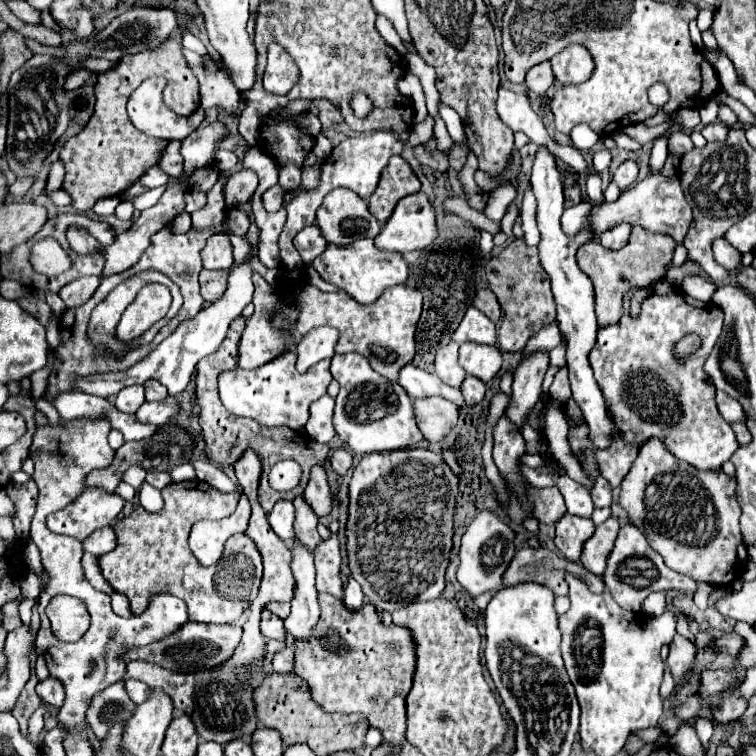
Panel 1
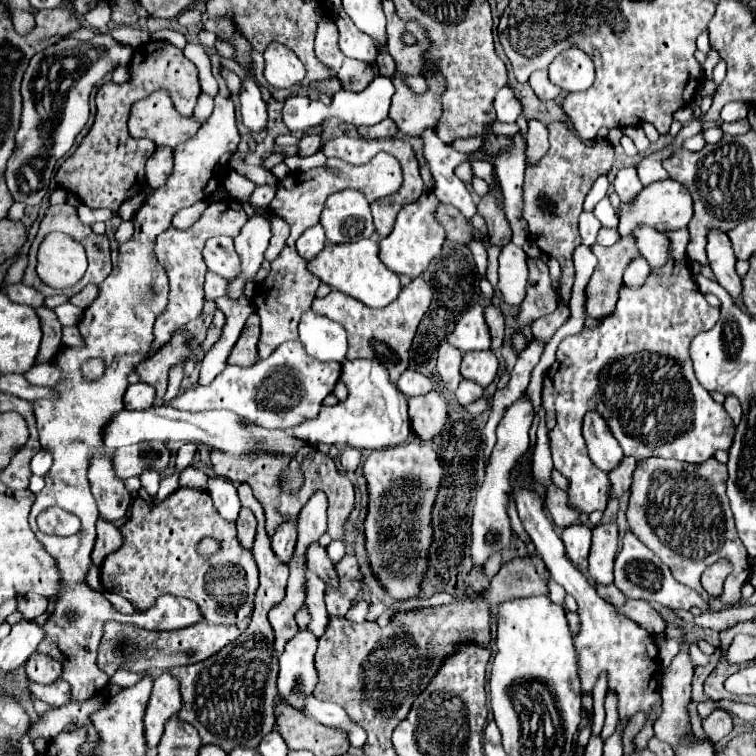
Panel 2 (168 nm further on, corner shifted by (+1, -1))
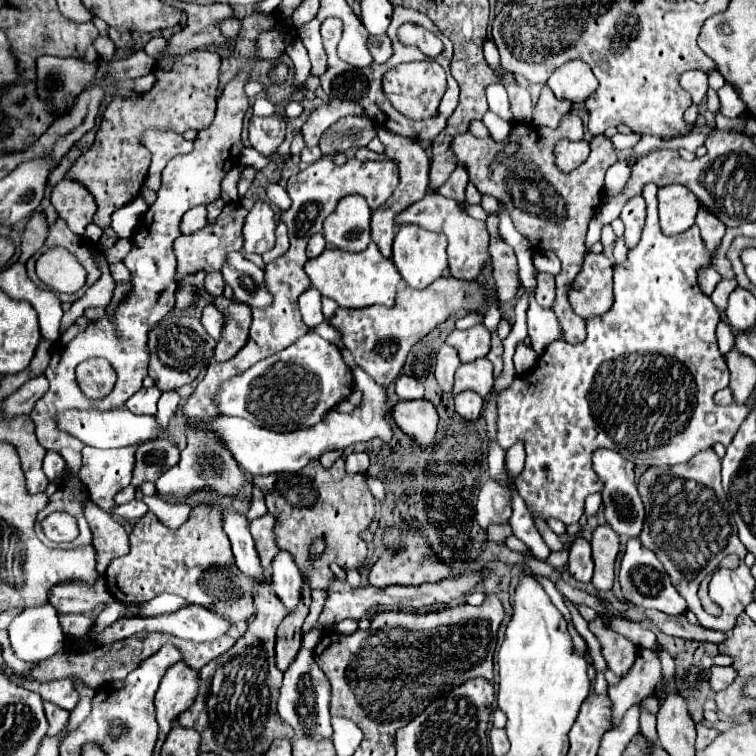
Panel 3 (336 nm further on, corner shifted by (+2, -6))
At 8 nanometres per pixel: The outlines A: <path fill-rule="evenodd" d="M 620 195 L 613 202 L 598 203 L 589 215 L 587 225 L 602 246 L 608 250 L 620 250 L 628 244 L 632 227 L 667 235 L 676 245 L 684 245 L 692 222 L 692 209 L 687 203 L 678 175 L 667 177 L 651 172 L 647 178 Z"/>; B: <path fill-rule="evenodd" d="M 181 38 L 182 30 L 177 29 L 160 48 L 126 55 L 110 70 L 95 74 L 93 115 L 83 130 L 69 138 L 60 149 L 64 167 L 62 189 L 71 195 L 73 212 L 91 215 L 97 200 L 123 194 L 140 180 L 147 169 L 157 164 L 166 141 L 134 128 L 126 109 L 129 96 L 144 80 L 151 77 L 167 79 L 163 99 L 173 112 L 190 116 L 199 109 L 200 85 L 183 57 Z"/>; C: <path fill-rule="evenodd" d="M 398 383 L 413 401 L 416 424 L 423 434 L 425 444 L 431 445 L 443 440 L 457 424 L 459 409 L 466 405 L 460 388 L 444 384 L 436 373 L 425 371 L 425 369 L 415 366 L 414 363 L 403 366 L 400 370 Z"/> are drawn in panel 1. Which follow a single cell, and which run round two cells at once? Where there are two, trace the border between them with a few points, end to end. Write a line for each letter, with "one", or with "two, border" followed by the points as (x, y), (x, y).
A: two, border (631, 227), (627, 223), (618, 223), (613, 227), (607, 228), (597, 238)
B: one
C: two, border (413, 401), (416, 398), (441, 395), (452, 402), (458, 409)

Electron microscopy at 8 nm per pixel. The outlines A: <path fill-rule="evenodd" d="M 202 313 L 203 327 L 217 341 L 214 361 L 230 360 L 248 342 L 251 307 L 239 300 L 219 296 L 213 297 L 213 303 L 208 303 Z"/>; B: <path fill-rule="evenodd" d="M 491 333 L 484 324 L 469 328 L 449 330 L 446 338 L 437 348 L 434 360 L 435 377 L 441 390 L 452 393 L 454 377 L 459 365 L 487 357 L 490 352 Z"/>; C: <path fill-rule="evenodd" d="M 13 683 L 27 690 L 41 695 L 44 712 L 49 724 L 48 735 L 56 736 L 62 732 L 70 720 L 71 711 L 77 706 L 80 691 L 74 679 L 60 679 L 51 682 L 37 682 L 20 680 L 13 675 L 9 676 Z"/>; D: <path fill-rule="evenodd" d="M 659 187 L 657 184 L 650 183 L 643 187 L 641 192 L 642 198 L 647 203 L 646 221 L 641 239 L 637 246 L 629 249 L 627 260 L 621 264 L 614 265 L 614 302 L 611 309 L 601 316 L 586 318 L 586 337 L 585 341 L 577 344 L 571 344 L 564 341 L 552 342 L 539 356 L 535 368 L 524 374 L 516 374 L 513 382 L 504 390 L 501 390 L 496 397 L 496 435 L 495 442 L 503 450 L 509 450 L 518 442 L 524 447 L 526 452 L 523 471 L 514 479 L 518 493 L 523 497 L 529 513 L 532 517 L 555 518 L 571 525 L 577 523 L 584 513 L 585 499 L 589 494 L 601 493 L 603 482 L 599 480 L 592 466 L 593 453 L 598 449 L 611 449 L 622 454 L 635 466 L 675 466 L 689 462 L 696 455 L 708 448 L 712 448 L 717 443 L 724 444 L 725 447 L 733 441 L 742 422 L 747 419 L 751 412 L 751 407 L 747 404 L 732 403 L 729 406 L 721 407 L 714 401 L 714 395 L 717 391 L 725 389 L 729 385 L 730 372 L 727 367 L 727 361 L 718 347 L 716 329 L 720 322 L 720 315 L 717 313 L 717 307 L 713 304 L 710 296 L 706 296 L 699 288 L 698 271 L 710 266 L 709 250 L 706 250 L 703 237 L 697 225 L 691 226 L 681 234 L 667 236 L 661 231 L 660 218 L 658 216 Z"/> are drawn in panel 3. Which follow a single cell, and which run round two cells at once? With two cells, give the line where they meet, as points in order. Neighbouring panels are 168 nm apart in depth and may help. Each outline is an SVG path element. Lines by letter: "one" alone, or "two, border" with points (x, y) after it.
A: two, border (211, 304), (223, 316), (223, 324), (217, 341)
B: two, border (444, 340), (456, 352), (462, 362)
C: two, border (44, 701), (52, 701), (70, 712)
D: one

